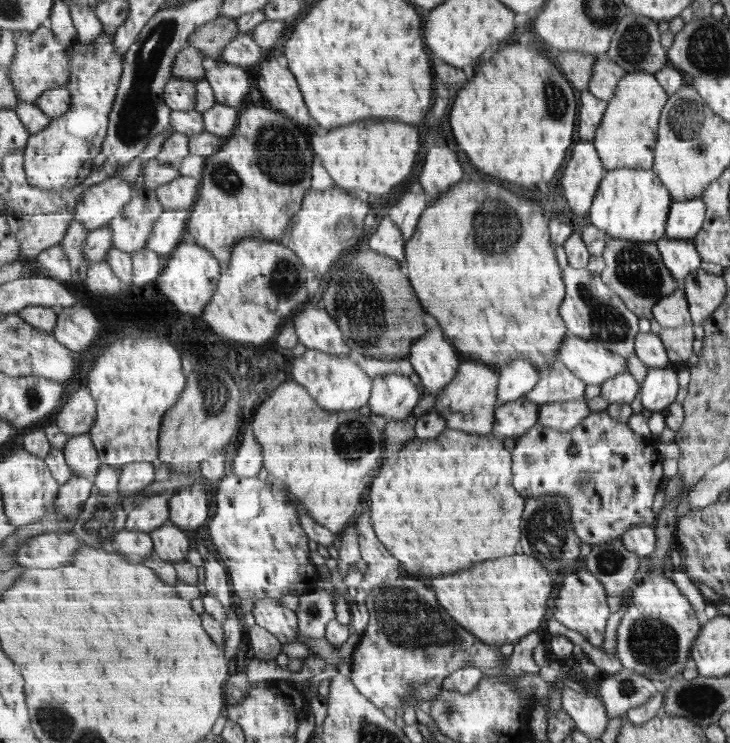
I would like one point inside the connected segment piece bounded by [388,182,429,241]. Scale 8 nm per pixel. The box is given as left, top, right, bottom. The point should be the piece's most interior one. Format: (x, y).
(407, 212)

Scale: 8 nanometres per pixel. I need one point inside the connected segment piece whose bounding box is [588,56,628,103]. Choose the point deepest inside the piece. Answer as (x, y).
(606, 75)

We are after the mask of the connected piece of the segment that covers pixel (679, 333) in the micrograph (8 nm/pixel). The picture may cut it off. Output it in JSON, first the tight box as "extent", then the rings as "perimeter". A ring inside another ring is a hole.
{"extent":[659,325,695,362],"perimeter":[[[687,325],[677,328],[662,328],[659,336],[667,347],[670,362],[695,361],[693,342],[695,342],[695,328]]]}

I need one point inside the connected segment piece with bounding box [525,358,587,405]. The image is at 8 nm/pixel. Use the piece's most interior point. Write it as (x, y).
(559, 383)

